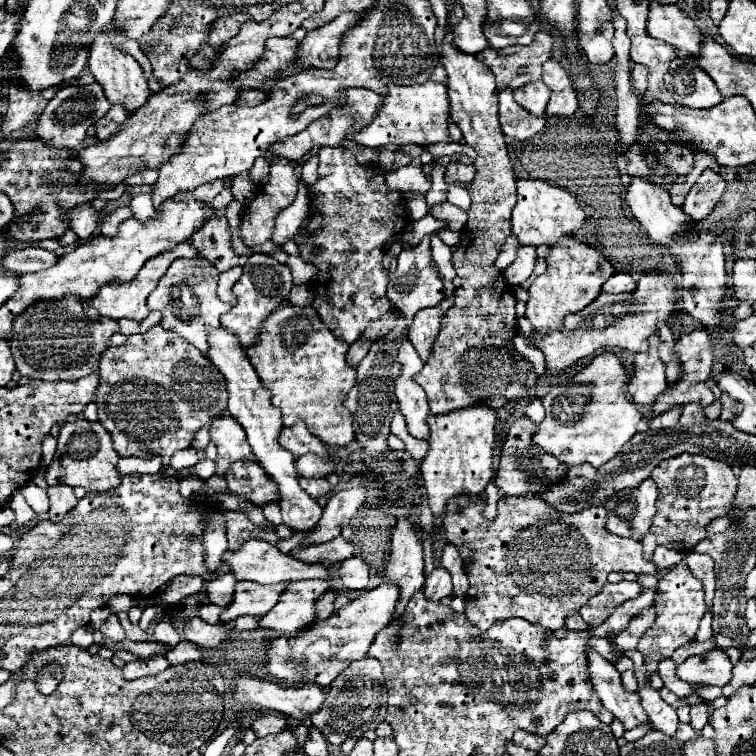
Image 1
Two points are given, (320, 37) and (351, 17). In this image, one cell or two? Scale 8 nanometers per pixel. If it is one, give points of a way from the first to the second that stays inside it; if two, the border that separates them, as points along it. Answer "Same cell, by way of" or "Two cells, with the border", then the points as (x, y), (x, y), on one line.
Same cell, by way of (336, 29)

